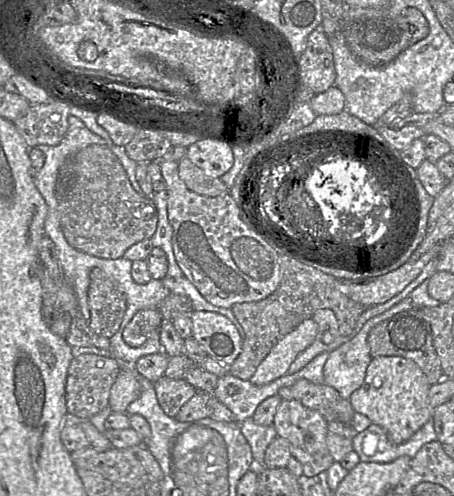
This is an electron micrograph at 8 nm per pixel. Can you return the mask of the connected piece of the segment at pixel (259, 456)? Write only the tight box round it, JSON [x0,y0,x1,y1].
[240,417,278,475]

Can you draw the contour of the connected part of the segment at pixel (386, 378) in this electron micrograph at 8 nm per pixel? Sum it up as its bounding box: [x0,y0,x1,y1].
[348,356,435,444]

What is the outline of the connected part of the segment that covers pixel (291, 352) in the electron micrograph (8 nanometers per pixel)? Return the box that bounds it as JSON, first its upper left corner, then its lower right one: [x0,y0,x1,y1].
[249,318,317,386]

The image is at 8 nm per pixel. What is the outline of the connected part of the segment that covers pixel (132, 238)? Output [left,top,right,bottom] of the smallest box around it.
[56,145,158,259]

